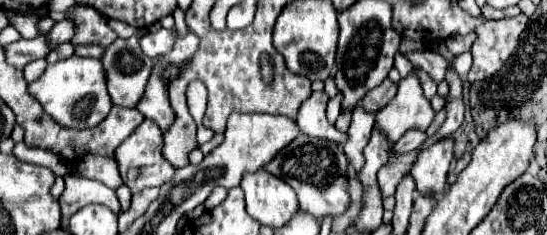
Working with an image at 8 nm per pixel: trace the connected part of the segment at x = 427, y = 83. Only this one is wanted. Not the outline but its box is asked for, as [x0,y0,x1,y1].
[413,69,437,97]

